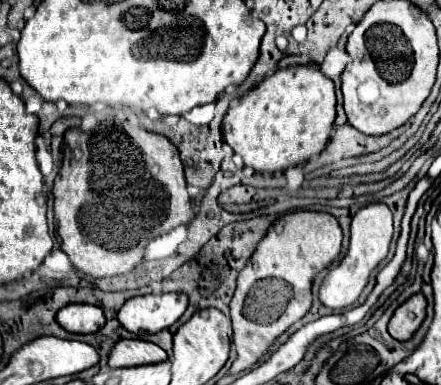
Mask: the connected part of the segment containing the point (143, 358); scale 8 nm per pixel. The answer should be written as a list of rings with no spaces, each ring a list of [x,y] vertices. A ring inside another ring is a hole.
[[[123,339],[119,341],[111,355],[109,355],[109,367],[137,367],[137,365],[151,365],[151,363],[163,363],[169,355],[155,343],[143,341],[143,339]]]

